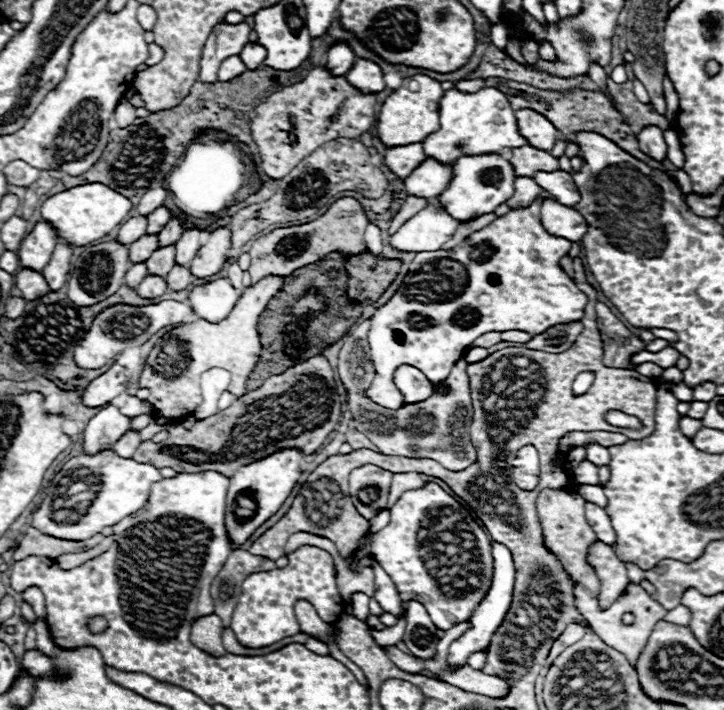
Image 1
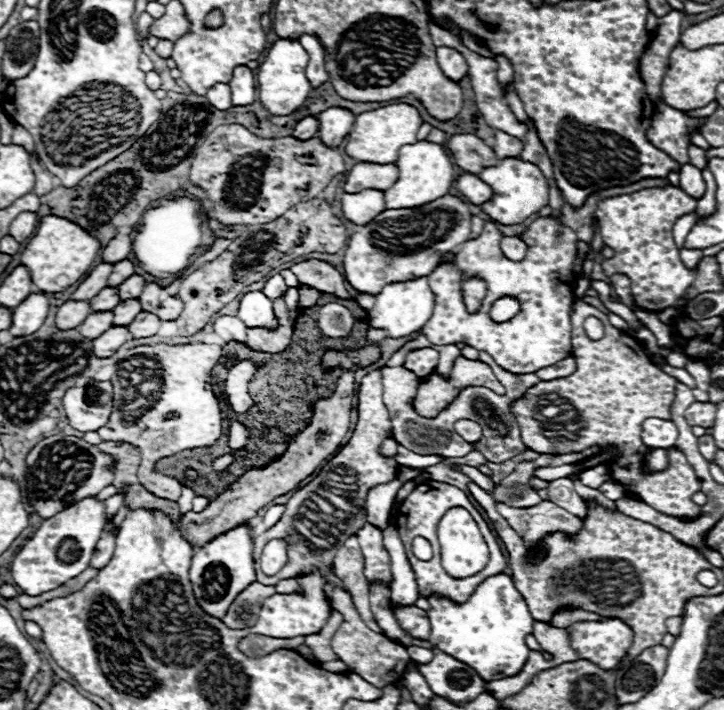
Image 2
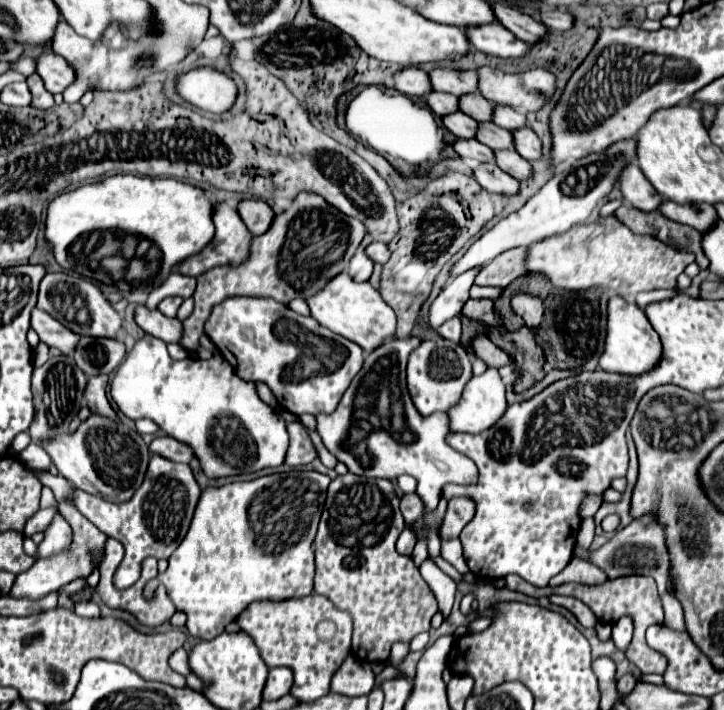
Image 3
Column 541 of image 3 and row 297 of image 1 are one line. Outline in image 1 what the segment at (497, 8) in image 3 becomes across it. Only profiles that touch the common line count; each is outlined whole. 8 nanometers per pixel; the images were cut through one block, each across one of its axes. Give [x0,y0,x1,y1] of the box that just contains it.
[14,270,50,302]

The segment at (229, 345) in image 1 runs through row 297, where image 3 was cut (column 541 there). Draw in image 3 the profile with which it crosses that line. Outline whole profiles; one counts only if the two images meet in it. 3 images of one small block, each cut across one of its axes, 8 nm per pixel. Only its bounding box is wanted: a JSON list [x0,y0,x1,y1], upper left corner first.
[526,216,694,298]

